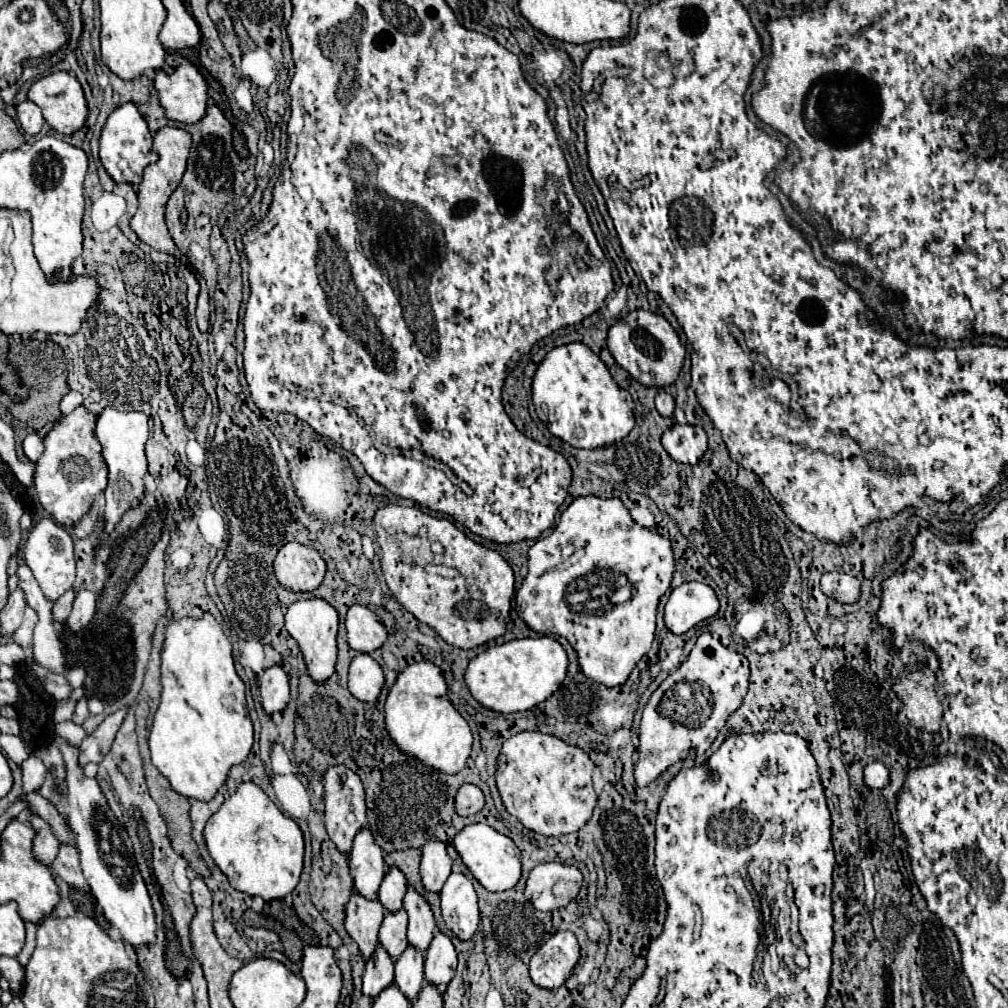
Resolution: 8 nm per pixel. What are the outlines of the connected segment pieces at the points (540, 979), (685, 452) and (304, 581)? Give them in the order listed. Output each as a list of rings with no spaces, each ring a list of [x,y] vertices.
[[[573,932],[553,934],[531,958],[529,976],[539,988],[559,988],[579,960],[579,944]]]
[[[675,424],[663,434],[661,440],[667,454],[681,464],[695,466],[707,450],[707,434],[701,426]]]
[[[289,542],[279,550],[273,572],[285,590],[311,592],[325,576],[325,562],[317,550],[299,542]]]

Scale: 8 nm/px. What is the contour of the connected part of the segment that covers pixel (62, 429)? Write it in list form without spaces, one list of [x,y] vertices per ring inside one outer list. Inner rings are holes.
[[[77,406],[71,414],[59,416],[53,428],[43,438],[45,450],[35,462],[35,492],[41,506],[61,526],[75,526],[91,508],[97,494],[107,486],[107,468],[101,460],[101,444],[93,434],[95,416],[85,408]]]

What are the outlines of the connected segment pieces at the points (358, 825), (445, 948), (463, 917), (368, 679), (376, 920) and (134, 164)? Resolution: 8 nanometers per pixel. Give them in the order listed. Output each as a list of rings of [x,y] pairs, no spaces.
[[[331,766],[325,772],[325,828],[337,850],[343,854],[351,852],[355,834],[367,824],[365,820],[365,792],[359,776],[345,766]]]
[[[437,930],[429,950],[425,952],[425,982],[437,988],[445,988],[453,980],[455,968],[457,952],[451,944],[451,938]]]
[[[451,874],[439,892],[441,916],[445,926],[459,940],[471,940],[479,926],[479,906],[477,894],[471,880],[463,874]]]
[[[357,654],[349,666],[349,690],[361,702],[375,702],[385,676],[381,666],[369,654]]]
[[[353,894],[347,904],[345,930],[359,944],[359,950],[365,960],[371,958],[379,944],[379,926],[383,922],[385,910],[379,900],[367,900],[359,894]]]
[[[123,104],[109,114],[99,138],[99,158],[103,168],[115,182],[127,184],[139,184],[143,180],[145,166],[157,162],[157,154],[151,150],[149,128],[135,104]]]

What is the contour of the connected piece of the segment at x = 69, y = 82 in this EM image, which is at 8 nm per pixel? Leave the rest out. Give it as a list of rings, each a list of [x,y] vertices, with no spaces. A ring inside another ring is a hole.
[[[53,72],[29,88],[29,100],[43,110],[47,124],[61,132],[77,132],[87,118],[87,102],[81,84],[67,72]]]

